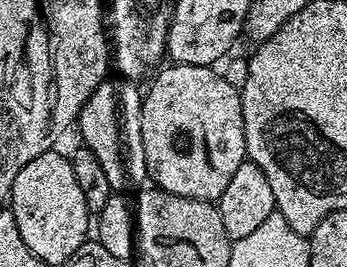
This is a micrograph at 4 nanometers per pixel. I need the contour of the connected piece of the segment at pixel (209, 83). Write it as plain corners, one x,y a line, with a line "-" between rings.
181,63
167,66
161,66
155,72
156,80
149,85
148,91
146,87
140,101
142,149
146,153
146,165
151,182
161,191
169,191
178,197
219,200
226,185
230,185
230,177
234,177
238,165
246,161
240,92
237,87
224,80
219,70
212,67

